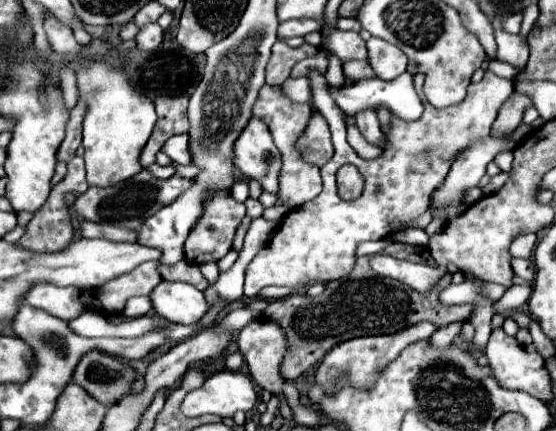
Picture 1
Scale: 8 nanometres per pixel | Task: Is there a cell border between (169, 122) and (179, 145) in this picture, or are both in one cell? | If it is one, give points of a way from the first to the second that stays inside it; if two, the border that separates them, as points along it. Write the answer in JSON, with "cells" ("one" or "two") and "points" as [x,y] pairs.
{"cells":"two","points":[[162,151],[165,142],[167,142],[169,138],[172,138],[173,136],[179,134],[188,133]]}

